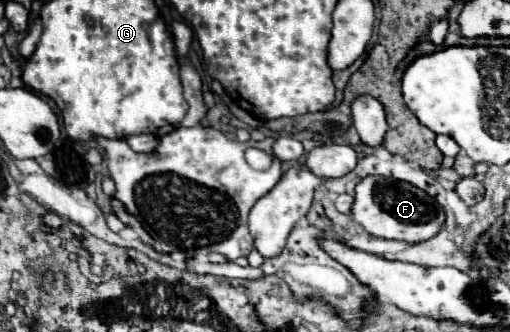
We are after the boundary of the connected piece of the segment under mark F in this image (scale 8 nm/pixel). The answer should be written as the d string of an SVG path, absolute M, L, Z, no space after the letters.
M367 176L363 178L357 188L357 202L351 206L351 216L357 224L365 228L367 234L385 240L399 240L407 244L419 244L429 240L437 230L441 230L445 222L443 208L427 196L423 190L407 184L407 182L393 182L383 176Z

